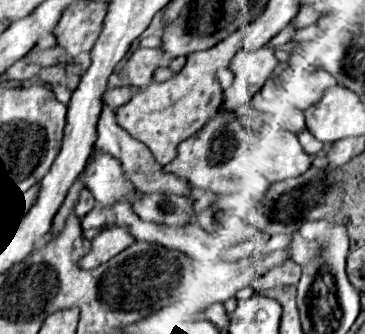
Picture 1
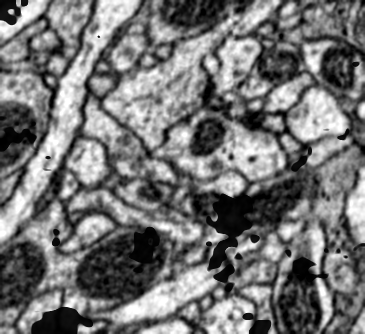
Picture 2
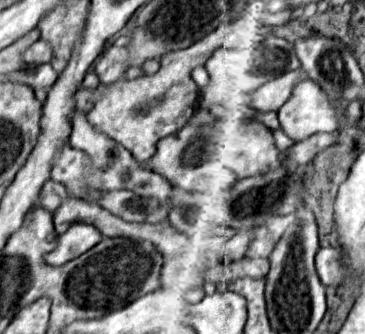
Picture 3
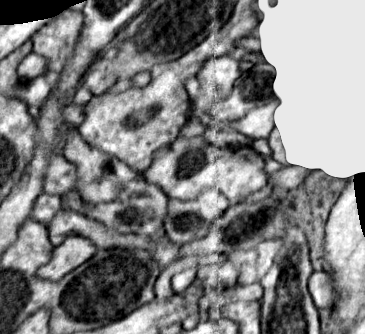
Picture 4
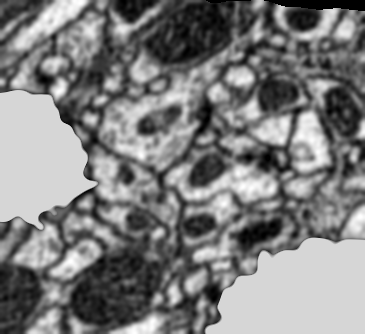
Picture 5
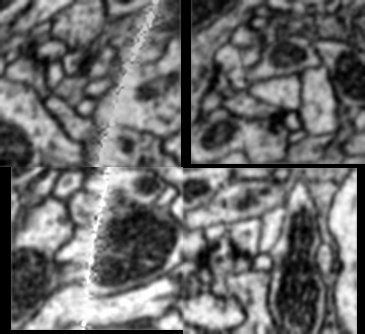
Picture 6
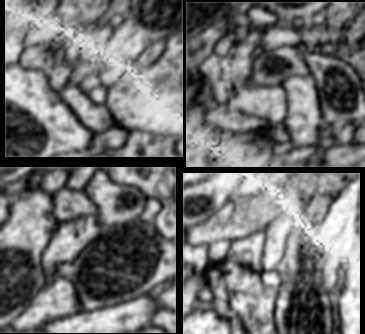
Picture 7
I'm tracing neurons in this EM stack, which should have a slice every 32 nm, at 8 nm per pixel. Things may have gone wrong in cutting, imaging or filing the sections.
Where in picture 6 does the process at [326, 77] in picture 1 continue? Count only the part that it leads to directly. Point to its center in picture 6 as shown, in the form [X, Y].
[284, 92]

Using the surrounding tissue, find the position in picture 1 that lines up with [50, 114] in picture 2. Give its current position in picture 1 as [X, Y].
[63, 130]

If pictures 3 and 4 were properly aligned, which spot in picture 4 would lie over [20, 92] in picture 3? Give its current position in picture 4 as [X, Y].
[13, 106]

